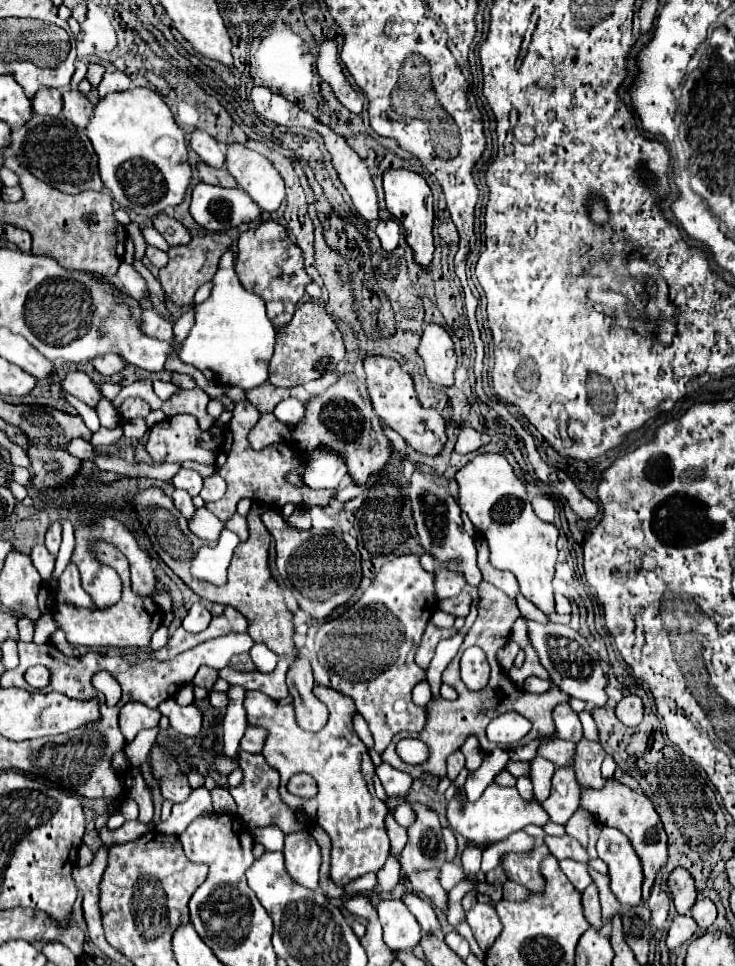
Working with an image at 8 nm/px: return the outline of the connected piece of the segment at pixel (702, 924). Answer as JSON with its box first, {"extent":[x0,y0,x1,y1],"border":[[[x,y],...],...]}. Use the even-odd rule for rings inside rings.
{"extent":[691,898,717,930],"border":[[[705,898],[705,900],[699,900],[691,908],[691,916],[695,918],[695,922],[697,922],[697,926],[701,930],[707,930],[715,922],[715,918],[717,918],[717,908],[715,908],[715,904],[711,900]]]}

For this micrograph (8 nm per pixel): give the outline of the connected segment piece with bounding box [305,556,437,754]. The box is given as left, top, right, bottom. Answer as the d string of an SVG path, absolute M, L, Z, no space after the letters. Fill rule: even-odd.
M399 556L377 572L375 580L371 586L363 592L363 596L349 606L341 616L327 620L325 624L311 626L307 632L307 642L305 648L311 658L315 682L323 684L327 688L337 688L345 696L351 696L355 700L355 706L359 714L367 720L369 730L375 740L375 750L383 754L387 744L397 732L421 732L427 720L427 714L423 708L415 706L411 702L411 690L415 688L417 682L427 680L427 674L423 668L419 668L413 662L413 652L417 650L421 636L425 632L425 626L429 618L435 612L435 592L433 592L433 574L425 572L419 564L419 556ZM385 608L387 612L399 620L397 622L385 622Z

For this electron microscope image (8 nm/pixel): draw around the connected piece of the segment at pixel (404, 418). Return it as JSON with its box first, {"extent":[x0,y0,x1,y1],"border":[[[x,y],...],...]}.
{"extent":[365,358,447,456],"border":[[[367,358],[365,360],[365,374],[367,374],[367,386],[373,400],[373,408],[383,424],[391,426],[415,452],[425,456],[437,456],[441,448],[447,442],[445,434],[445,418],[433,410],[423,408],[417,400],[413,380],[409,374],[405,374],[397,360],[391,358]]]}

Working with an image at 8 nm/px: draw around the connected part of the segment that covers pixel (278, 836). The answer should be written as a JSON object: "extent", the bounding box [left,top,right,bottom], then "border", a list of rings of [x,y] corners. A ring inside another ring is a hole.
{"extent":[251,826,285,850],"border":[[[269,826],[267,828],[253,828],[251,834],[253,834],[255,842],[265,846],[265,850],[283,850],[285,834],[279,828],[275,828],[275,826],[271,826],[271,828]]]}

